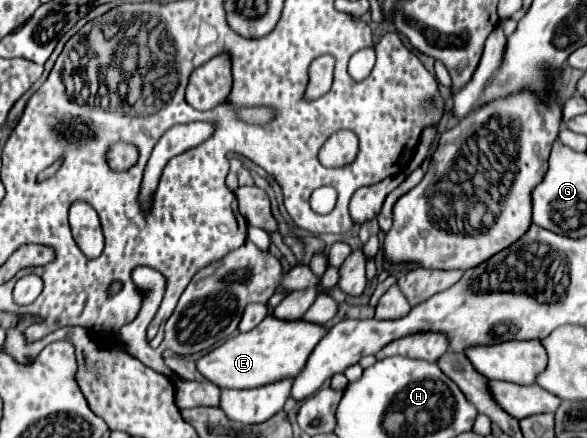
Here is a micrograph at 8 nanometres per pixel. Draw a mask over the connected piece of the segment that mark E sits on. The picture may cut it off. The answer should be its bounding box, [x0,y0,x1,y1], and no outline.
[196,315,328,389]

